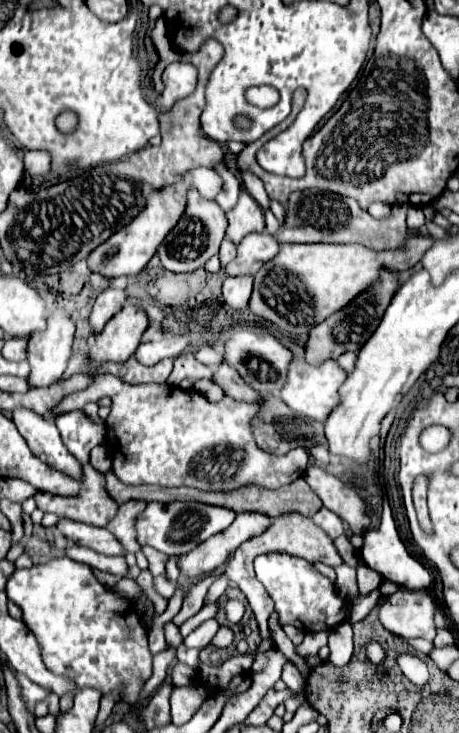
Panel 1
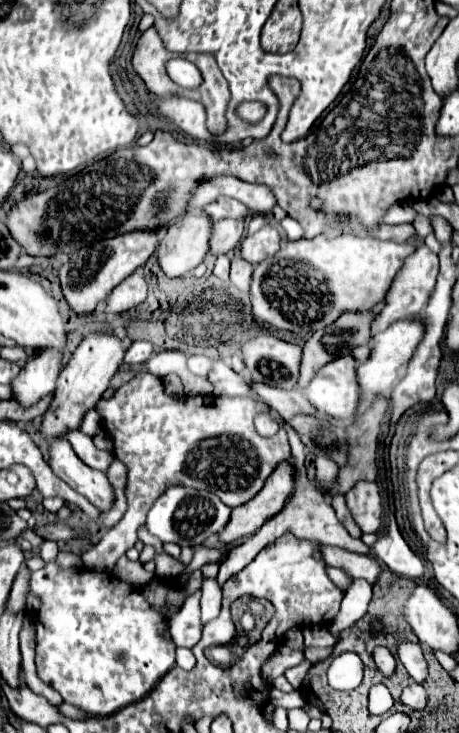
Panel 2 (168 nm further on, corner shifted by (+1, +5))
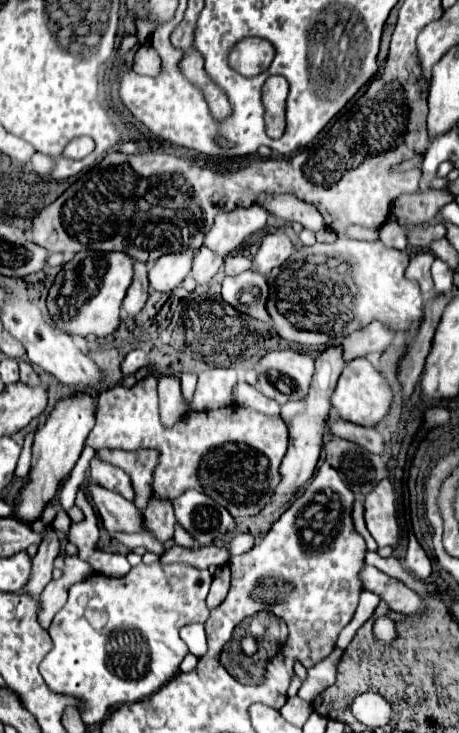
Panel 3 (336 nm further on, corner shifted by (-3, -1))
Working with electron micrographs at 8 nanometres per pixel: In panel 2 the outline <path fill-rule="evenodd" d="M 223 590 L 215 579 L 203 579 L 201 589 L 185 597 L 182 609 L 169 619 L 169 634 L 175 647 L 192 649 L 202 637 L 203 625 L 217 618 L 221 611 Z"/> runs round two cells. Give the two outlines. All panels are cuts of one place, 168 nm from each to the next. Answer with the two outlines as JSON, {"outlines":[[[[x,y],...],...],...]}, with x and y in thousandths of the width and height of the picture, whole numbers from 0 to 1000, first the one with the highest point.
{"outlines":[[[[455,789],[442,790],[438,805],[436,847],[440,853],[449,853],[449,850],[458,850],[458,847],[471,844],[473,840],[479,839],[486,805],[475,799],[468,790]]],[[[425,805],[403,814],[397,831],[368,844],[368,865],[381,883],[418,885],[440,869],[442,853],[436,847],[436,817],[440,805]]]]}

